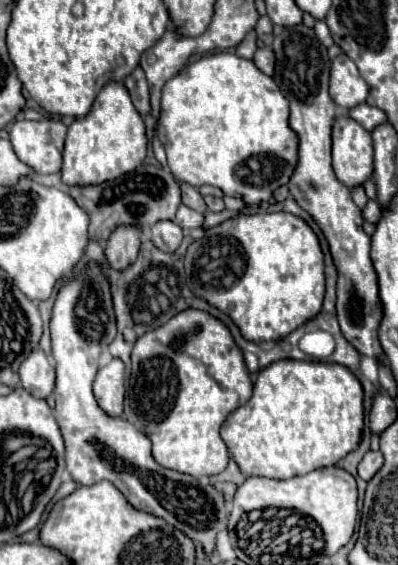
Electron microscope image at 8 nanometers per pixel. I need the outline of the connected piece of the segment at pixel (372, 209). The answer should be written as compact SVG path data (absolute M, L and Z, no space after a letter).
M369 200L367 206L363 208L363 218L365 218L367 222L371 222L371 224L377 224L379 218L381 218L381 206L379 206L379 202Z

